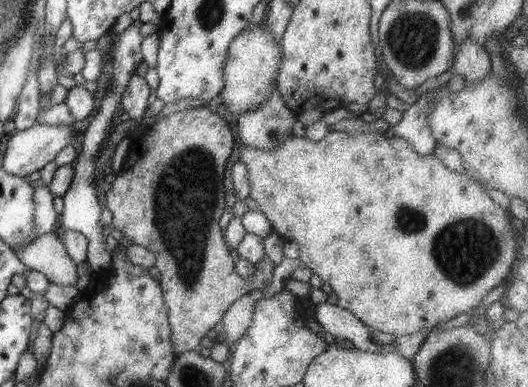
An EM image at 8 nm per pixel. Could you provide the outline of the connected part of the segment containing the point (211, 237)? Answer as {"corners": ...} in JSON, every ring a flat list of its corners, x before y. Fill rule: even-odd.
{"corners":[[195,104,190,108,183,109,177,113,169,113,167,115,157,114,154,118,146,120,147,126,143,129,143,133,139,137,129,136,129,149,127,151,126,159,121,165,121,170,117,173,115,181,111,183,111,187,105,193,105,201,103,207,107,208,111,213,111,226,117,231,121,231,122,237,127,237,133,244,143,247,147,252,153,255,153,267,159,272,159,289,163,299,163,305,167,309,167,323,169,325,169,341,171,341,174,355,183,353,183,351,198,350,199,342,205,334,214,327,216,323,221,320,225,309,242,297,244,294,249,294,252,290,260,290,264,282,269,282,272,276,274,264,271,263,269,257,263,257,261,262,258,262,254,269,253,275,249,279,240,277,233,267,232,258,229,256,230,249,225,244,225,237,218,225,218,220,221,217,224,208,224,171,225,164,231,155,233,146,236,142,234,131,229,128,225,119,215,115,214,111,209,111,206,106]]}

